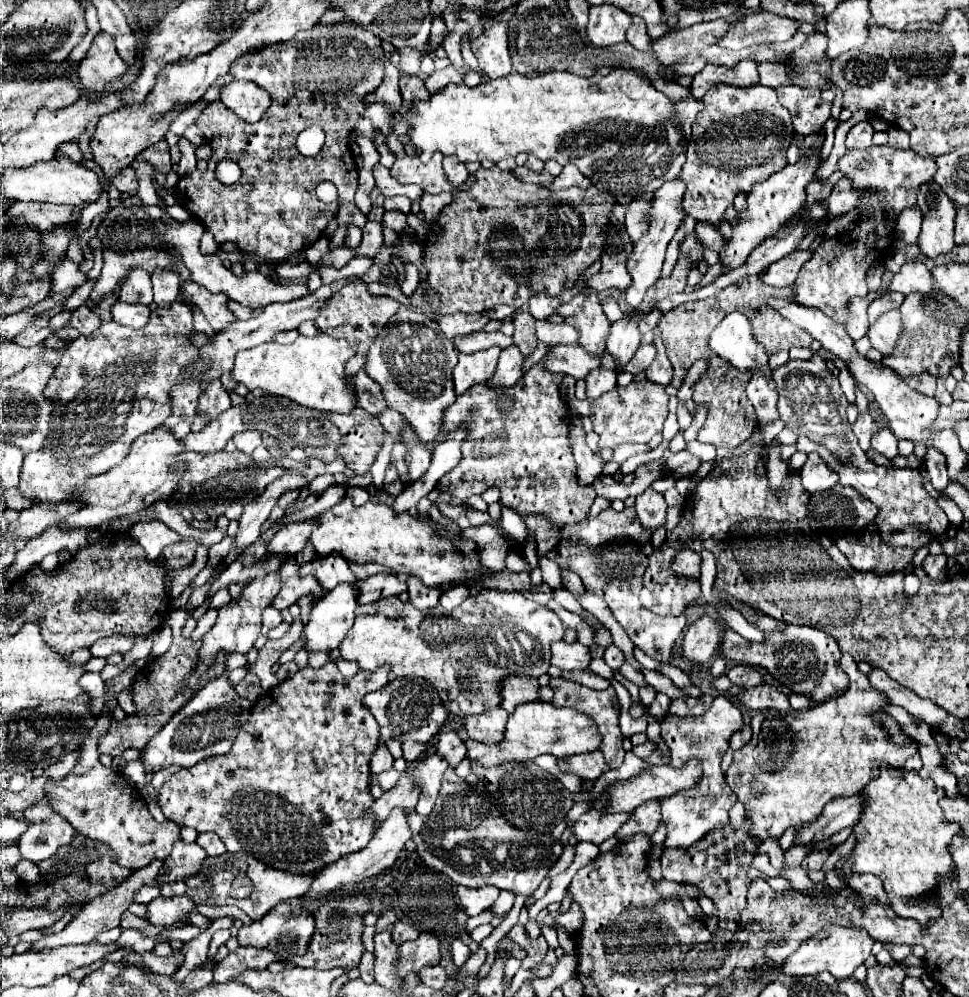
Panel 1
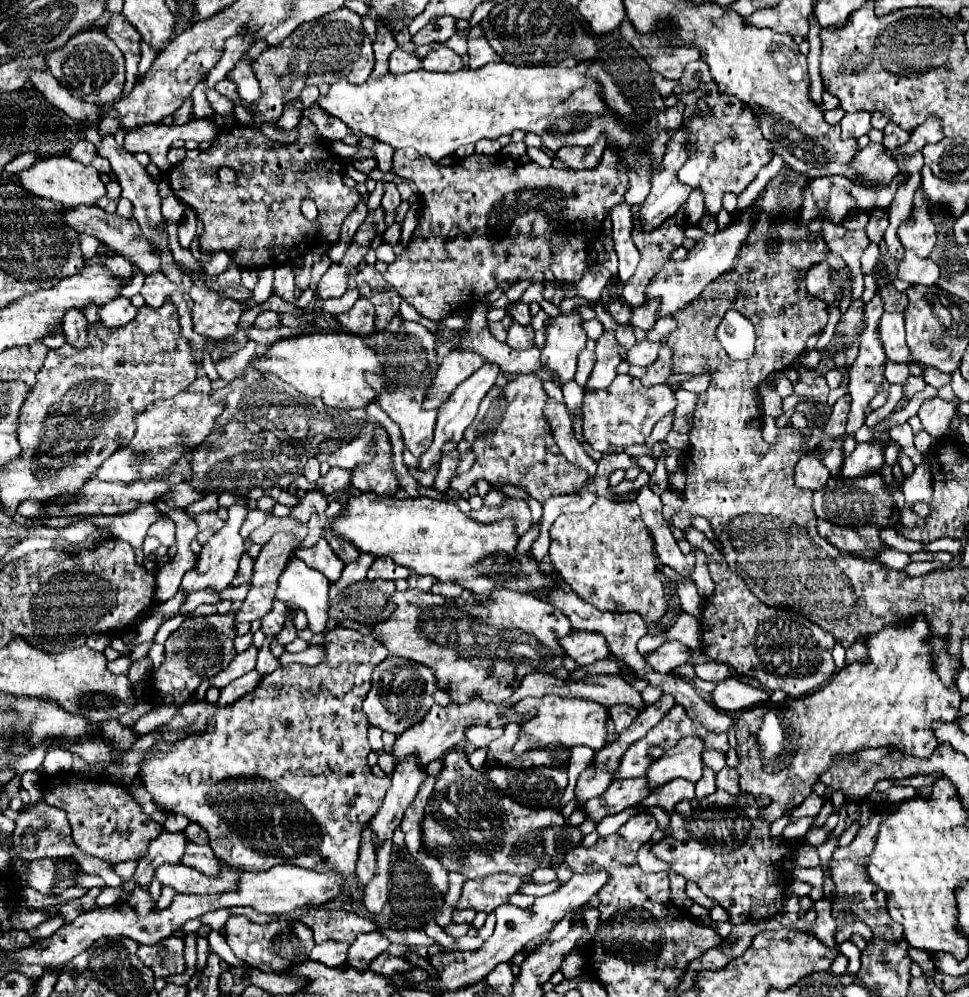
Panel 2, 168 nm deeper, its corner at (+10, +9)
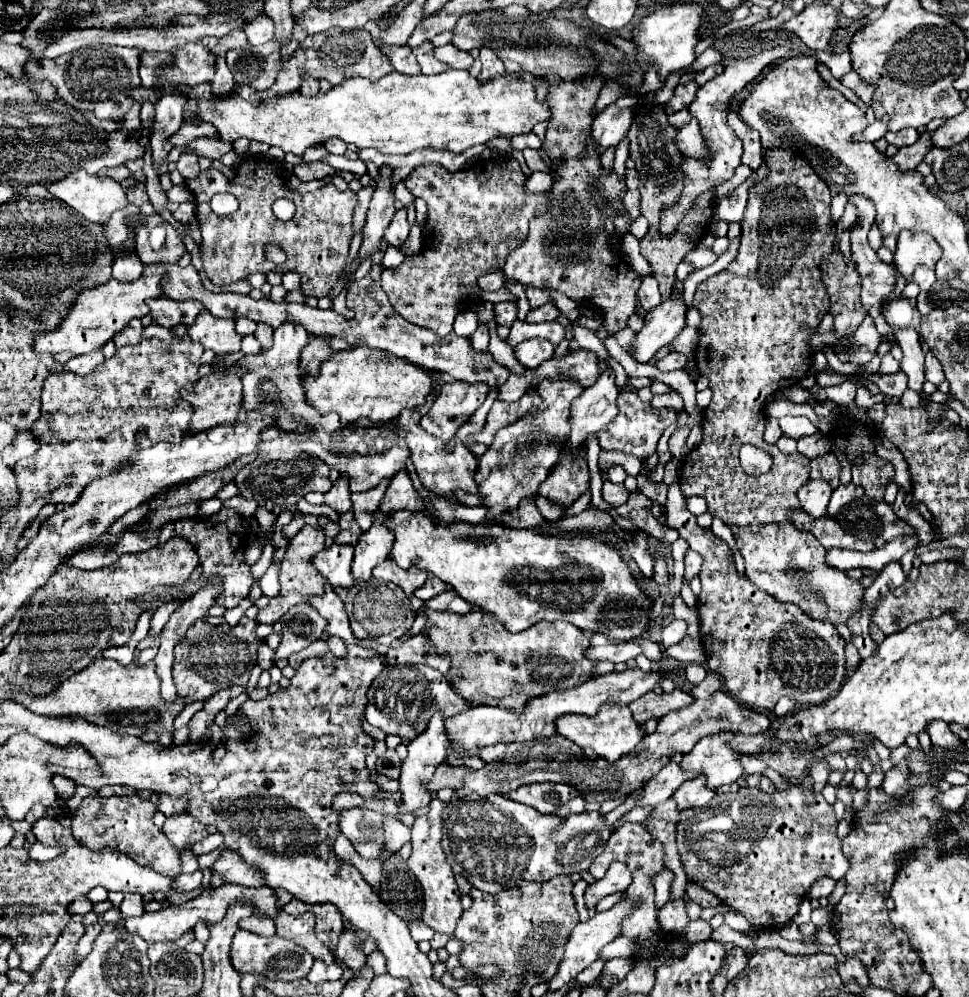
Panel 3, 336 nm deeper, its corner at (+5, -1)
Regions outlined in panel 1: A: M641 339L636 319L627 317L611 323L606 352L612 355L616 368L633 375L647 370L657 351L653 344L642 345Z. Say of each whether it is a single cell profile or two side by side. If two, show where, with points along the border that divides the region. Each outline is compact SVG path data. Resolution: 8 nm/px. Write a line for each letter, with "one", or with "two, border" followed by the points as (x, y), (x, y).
A: two, border (641, 345), (631, 357), (621, 368)

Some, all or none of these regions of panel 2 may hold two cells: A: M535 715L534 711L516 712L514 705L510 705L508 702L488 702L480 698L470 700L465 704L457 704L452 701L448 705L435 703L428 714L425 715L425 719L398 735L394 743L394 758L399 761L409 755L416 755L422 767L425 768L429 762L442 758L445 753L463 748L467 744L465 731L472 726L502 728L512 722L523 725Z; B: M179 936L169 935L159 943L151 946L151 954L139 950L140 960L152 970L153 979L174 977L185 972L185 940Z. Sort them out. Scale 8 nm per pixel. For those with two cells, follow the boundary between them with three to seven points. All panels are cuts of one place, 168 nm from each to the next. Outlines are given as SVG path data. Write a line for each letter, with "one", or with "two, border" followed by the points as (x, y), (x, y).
A: one
B: one

